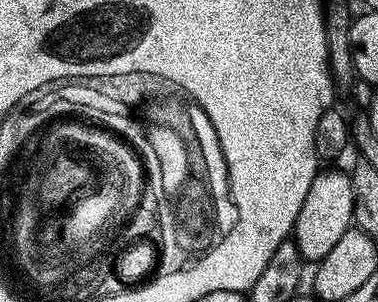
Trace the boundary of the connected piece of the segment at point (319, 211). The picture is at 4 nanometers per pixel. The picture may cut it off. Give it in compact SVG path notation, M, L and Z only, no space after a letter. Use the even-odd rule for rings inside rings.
M327 167L316 172L313 183L307 185L305 199L299 203L299 213L293 218L293 240L301 251L304 262L318 263L333 251L333 247L347 229L352 228L354 215L354 183L350 176L339 169Z

